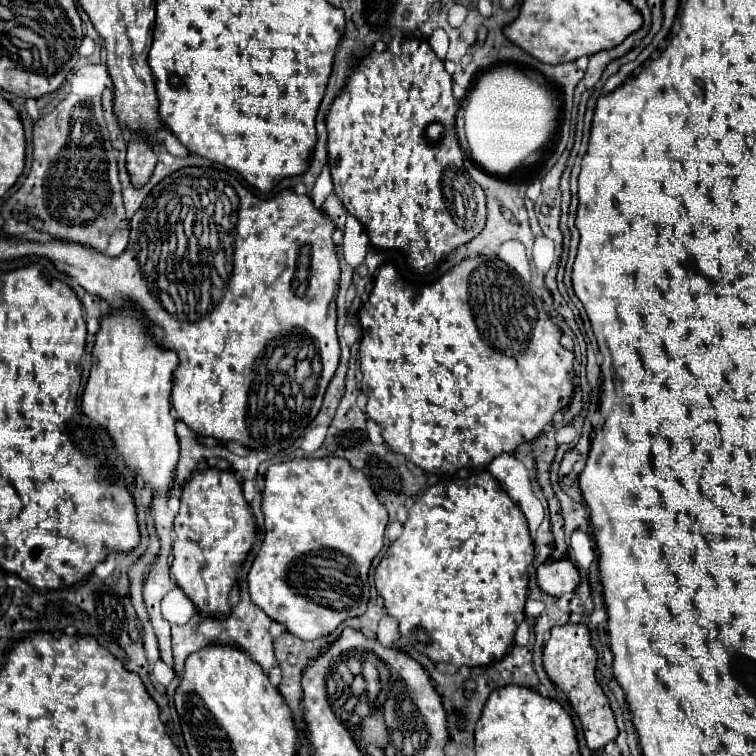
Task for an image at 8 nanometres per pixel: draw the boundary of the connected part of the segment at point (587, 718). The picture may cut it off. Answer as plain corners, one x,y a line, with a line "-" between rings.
565,624
565,626
555,626
551,630
551,636
543,648
543,668
549,674
551,682
555,682
567,694
571,706
575,708
581,720
585,742
589,750
593,752
599,748
605,748
605,744
609,744
617,736
617,724
613,718
613,710
601,686
597,684
595,666
597,666
597,654
591,646
591,636
585,624

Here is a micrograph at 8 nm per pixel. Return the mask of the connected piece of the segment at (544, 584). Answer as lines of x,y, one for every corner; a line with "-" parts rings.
569,558
555,560
555,562
547,560
537,568
539,590
553,598
573,592
577,588
577,584
579,584
579,572

